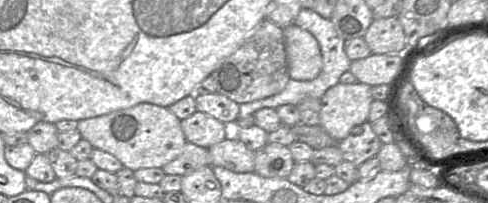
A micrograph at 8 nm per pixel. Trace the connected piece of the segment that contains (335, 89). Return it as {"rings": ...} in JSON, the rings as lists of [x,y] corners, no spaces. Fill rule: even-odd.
{"rings":[[[338,83],[329,88],[321,98],[319,125],[336,141],[345,139],[356,127],[368,121],[373,101],[372,86],[365,83]]]}

